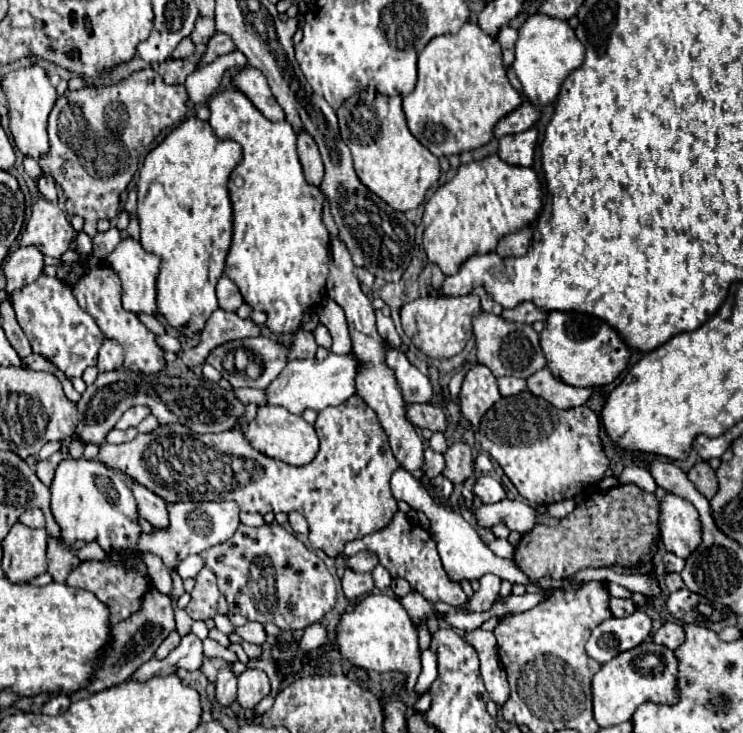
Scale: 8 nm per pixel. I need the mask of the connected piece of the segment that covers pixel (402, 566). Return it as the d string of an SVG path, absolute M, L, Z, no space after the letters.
M396 512L394 514L394 520L388 528L368 536L368 538L362 538L362 540L356 540L356 542L348 542L346 548L344 548L344 556L354 556L358 552L372 552L378 556L378 562L390 572L392 578L404 578L410 582L410 586L420 592L426 600L430 602L436 602L436 600L442 600L450 606L460 606L468 600L466 592L460 588L460 584L456 584L448 572L444 570L442 566L442 560L440 560L440 554L436 550L436 542L432 540L430 532L420 528L418 524L414 524L404 512Z

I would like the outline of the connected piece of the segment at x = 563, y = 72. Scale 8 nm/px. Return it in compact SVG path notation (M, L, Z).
M534 14L530 16L522 28L520 28L520 38L516 42L516 58L514 58L514 72L522 84L524 96L534 104L534 106L548 106L556 100L556 94L560 92L560 82L564 78L580 68L584 64L584 46L578 42L574 30L568 26L564 20L548 18Z

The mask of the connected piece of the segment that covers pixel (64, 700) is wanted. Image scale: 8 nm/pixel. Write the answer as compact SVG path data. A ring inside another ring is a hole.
M56 694L56 696L52 696L52 698L42 706L42 712L44 712L44 714L50 714L50 716L58 716L58 714L62 714L68 706L70 706L70 698L64 696L64 694Z

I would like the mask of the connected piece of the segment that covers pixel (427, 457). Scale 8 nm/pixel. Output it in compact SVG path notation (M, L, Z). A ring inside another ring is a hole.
M428 448L424 452L424 470L426 470L428 478L436 478L438 474L442 474L442 470L444 470L444 454Z

